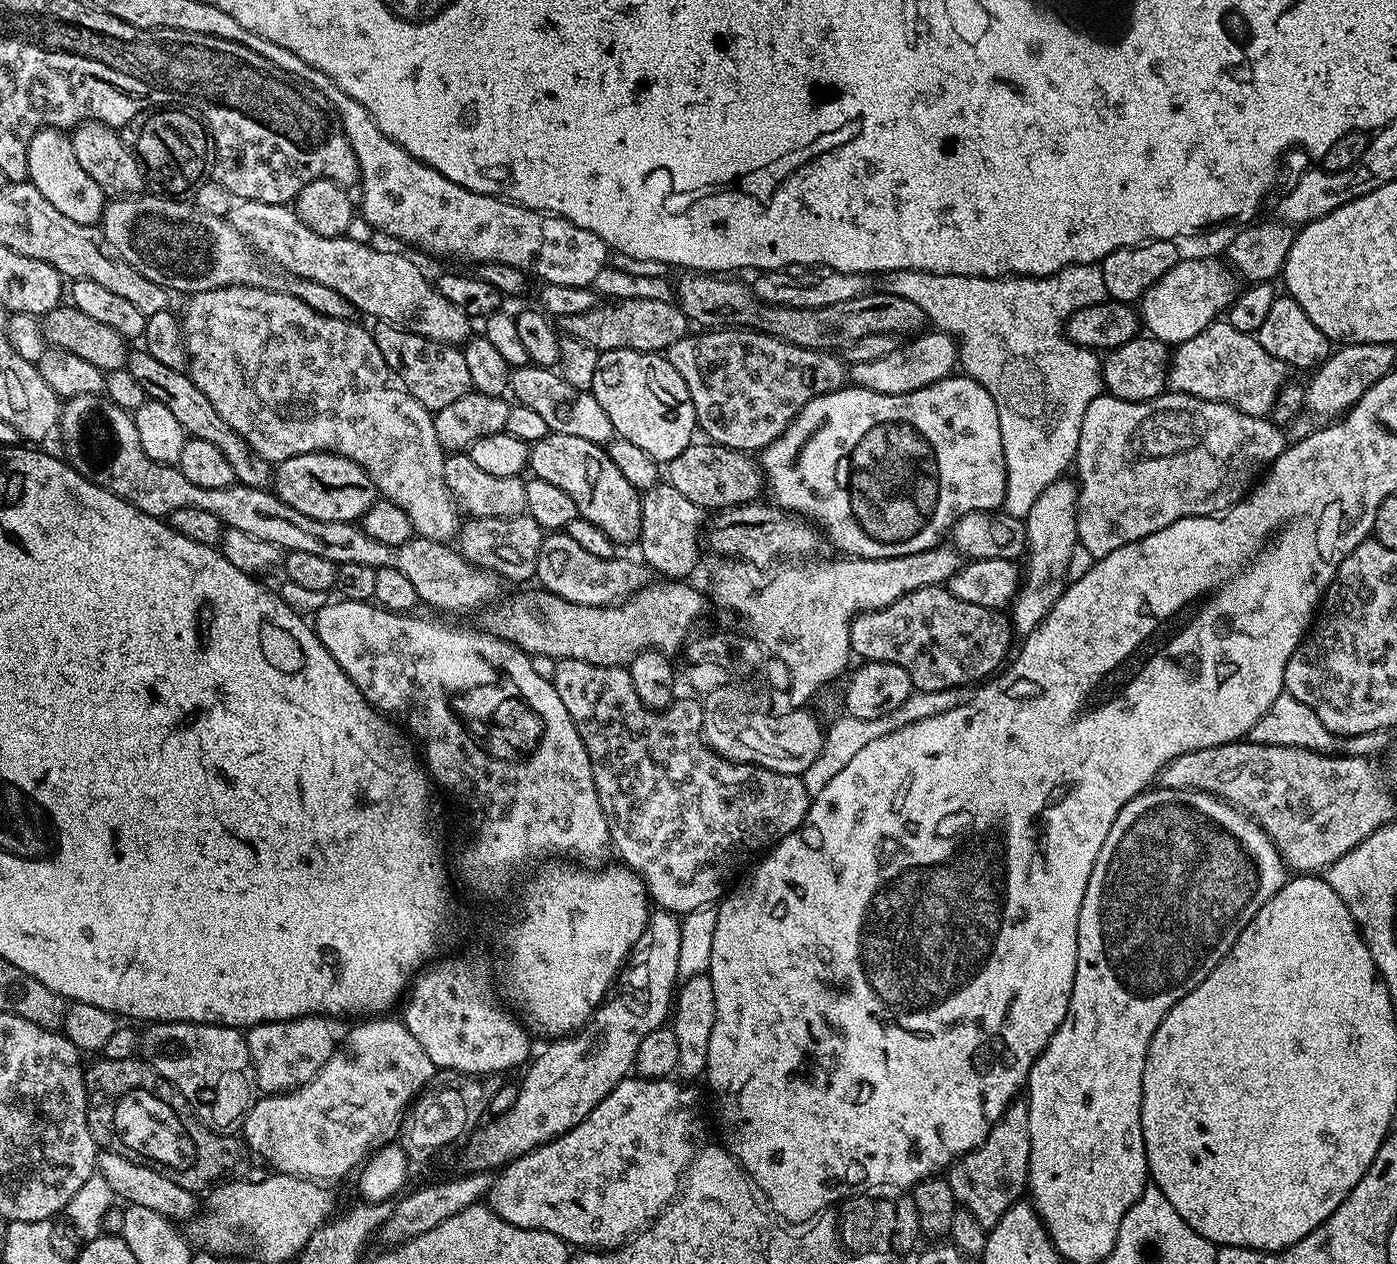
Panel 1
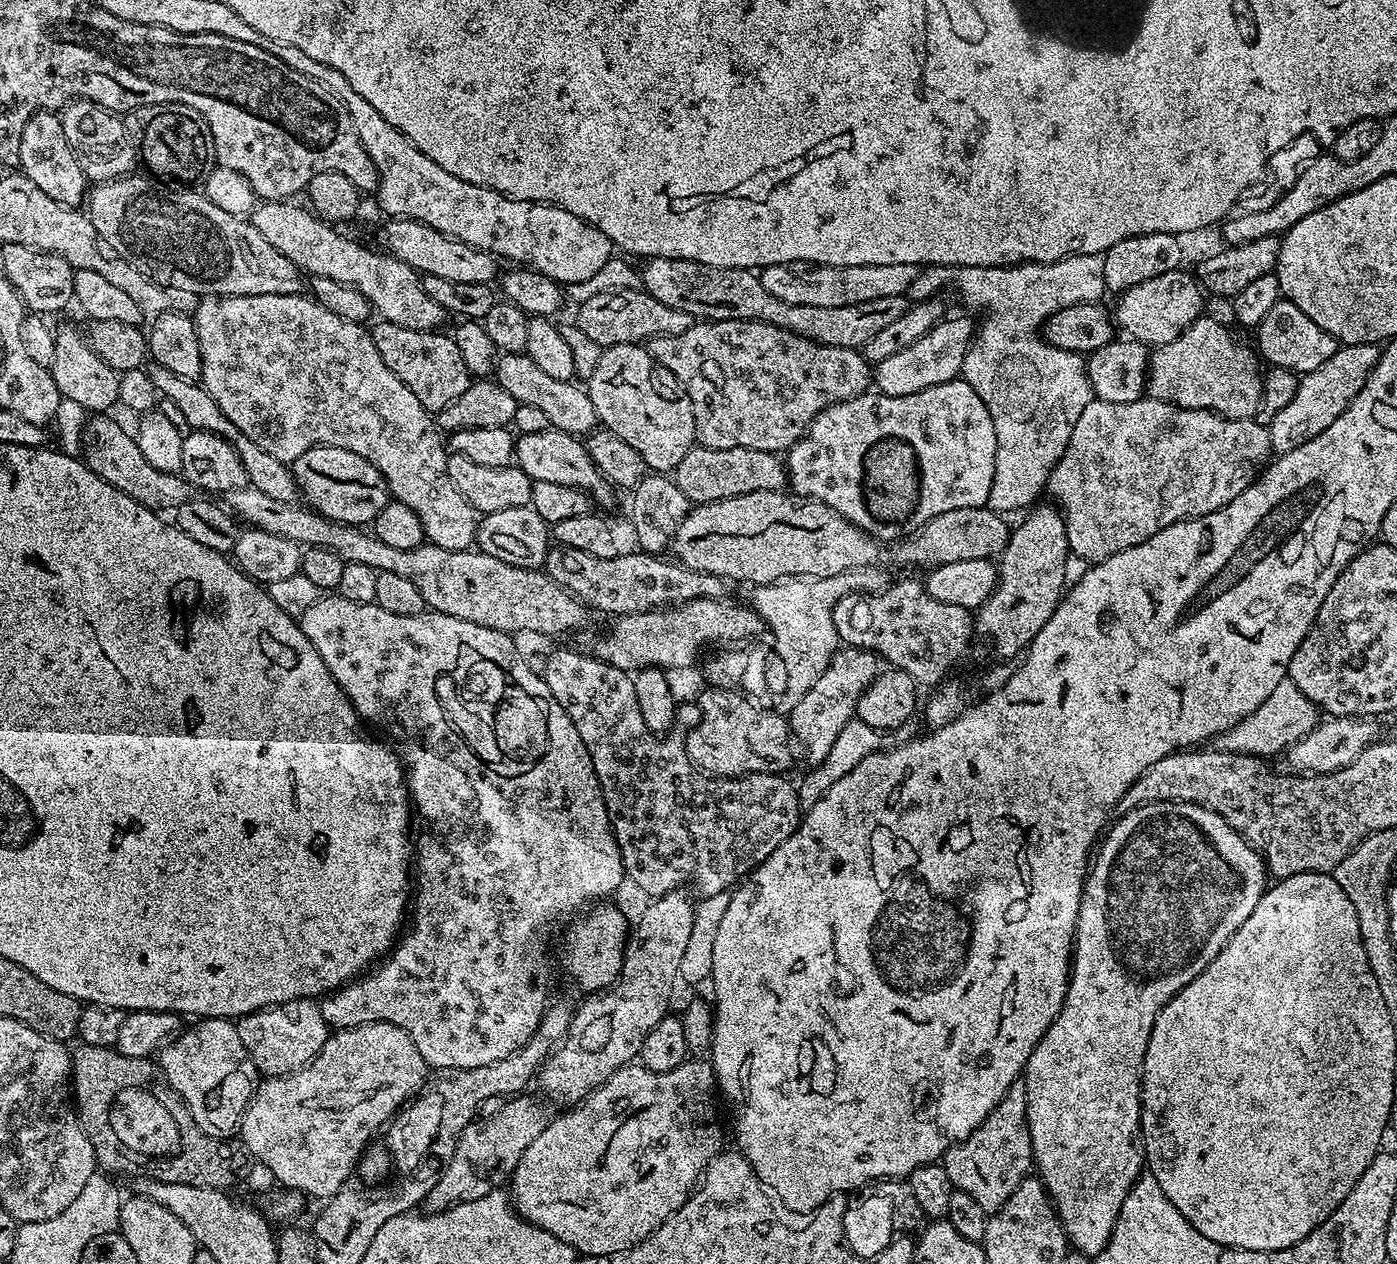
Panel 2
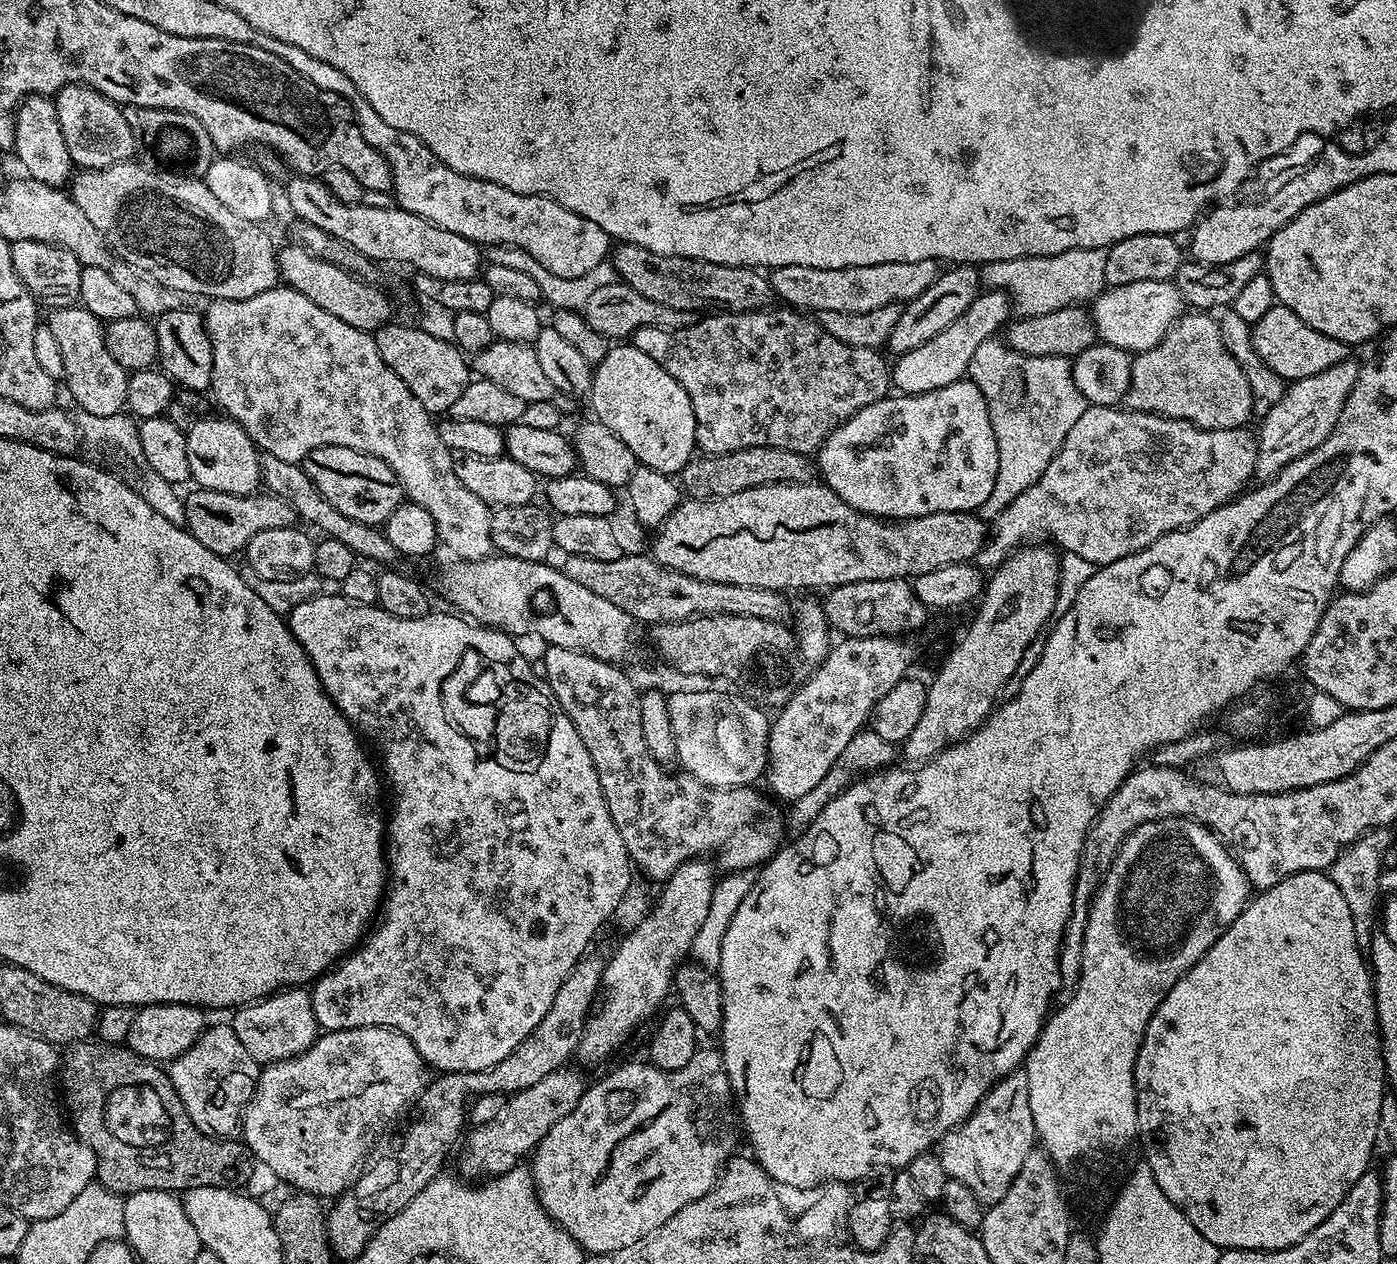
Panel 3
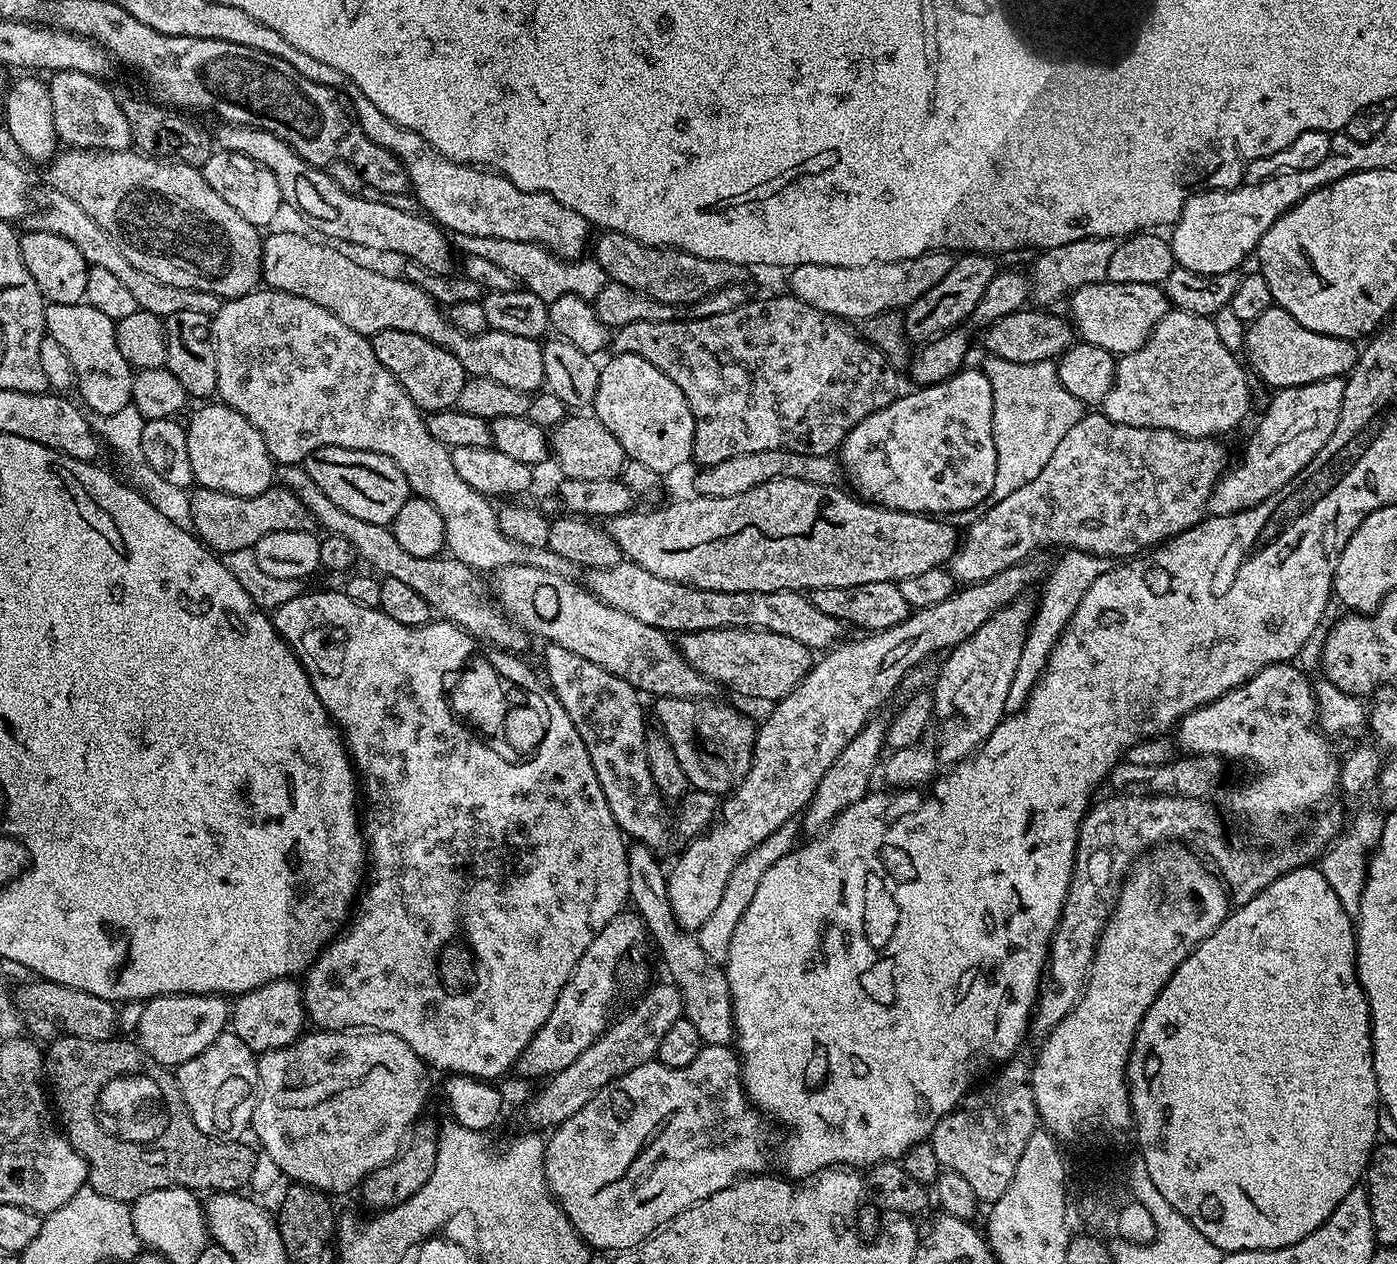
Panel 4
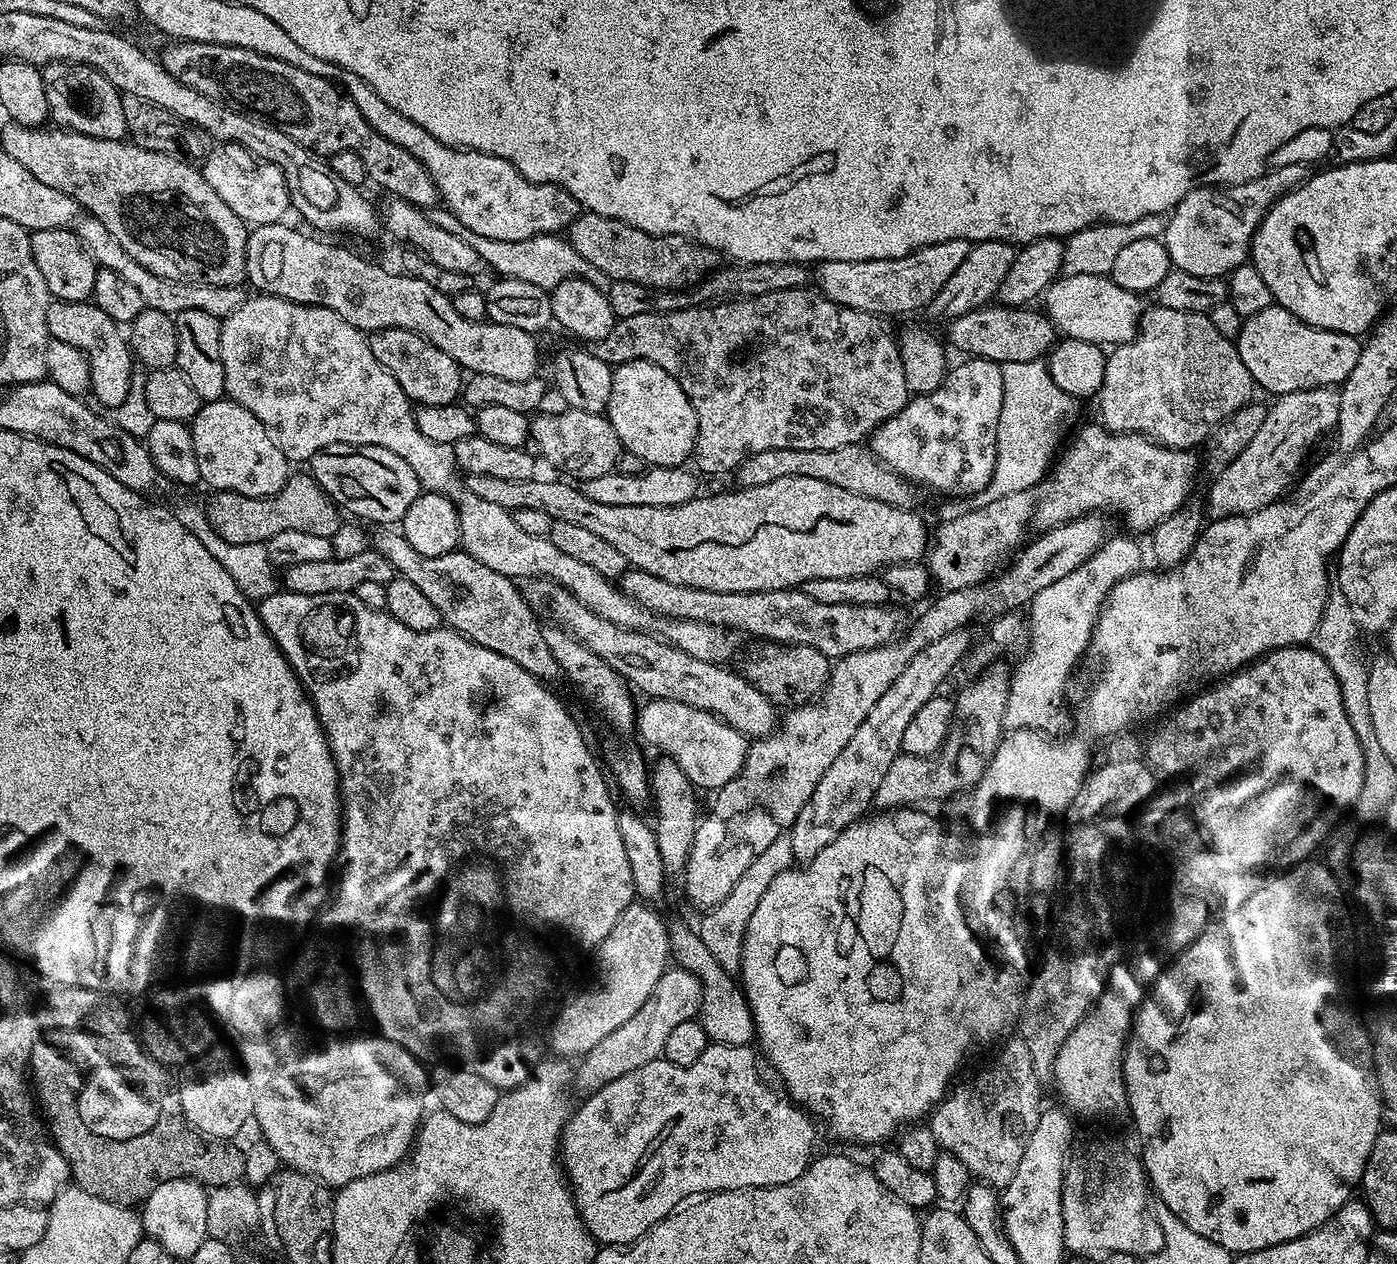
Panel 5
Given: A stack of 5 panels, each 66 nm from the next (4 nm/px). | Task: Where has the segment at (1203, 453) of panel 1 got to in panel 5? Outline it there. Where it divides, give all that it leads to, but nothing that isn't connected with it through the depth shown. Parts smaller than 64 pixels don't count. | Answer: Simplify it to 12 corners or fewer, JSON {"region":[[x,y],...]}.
{"region":[[1099,422],[1034,487],[946,521],[935,587],[985,583],[1047,530],[1117,512],[1151,533],[1193,499],[1195,451]]}

